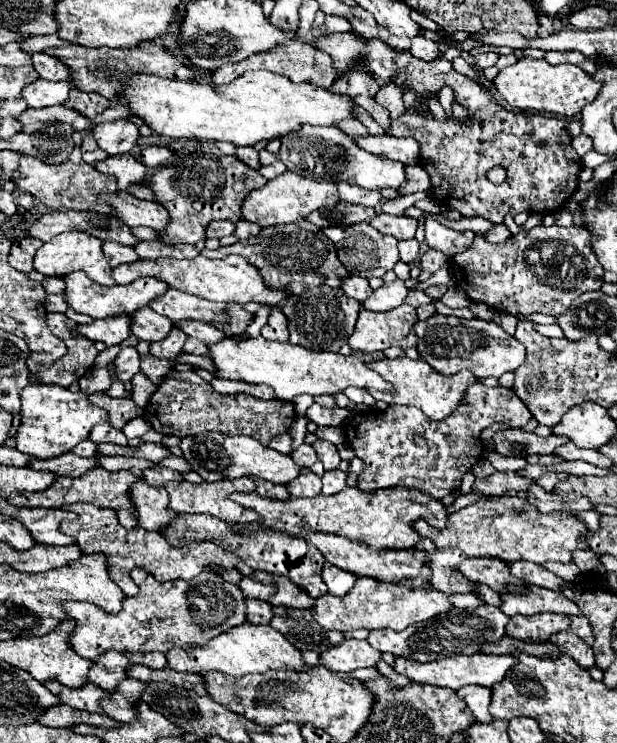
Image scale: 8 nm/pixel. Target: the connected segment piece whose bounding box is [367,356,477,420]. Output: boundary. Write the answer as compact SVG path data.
M407 356L395 358L395 360L385 358L379 362L371 362L367 366L377 370L387 382L393 384L393 390L387 390L387 392L369 390L377 400L385 400L387 404L411 404L411 406L419 408L425 416L429 416L431 420L443 420L449 414L453 414L455 408L463 404L467 386L473 386L477 382L477 378L475 378L475 374L471 374L471 370L461 370L459 374L445 376L445 374L439 374L437 370L433 370L425 360L411 360Z

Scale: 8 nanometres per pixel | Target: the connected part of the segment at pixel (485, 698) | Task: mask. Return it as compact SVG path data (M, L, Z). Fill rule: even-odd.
M463 686L461 690L457 690L457 696L467 702L469 710L477 718L477 722L491 722L491 720L495 720L491 716L491 712L489 712L491 688L485 688L485 686Z

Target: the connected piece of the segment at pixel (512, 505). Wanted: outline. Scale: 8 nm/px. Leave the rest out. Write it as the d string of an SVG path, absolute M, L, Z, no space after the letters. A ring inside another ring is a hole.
M499 496L479 500L449 516L449 528L459 534L459 550L467 556L495 556L501 560L529 560L535 564L545 562L573 562L573 552L589 550L583 542L587 526L577 516L543 514L519 496Z

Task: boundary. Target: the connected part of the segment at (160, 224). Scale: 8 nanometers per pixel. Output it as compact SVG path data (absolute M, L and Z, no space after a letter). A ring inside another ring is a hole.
M113 192L113 194L99 194L99 198L107 200L111 206L115 206L115 214L121 222L127 226L149 226L153 230L165 230L165 226L171 222L167 210L163 206L151 202L151 200L139 200L129 192Z

